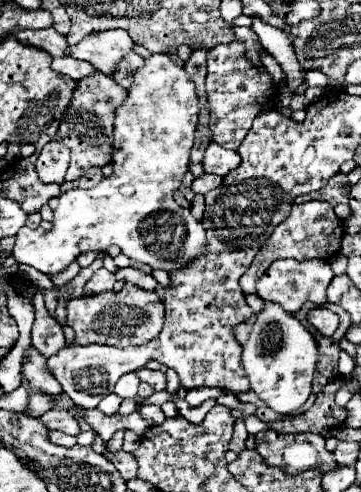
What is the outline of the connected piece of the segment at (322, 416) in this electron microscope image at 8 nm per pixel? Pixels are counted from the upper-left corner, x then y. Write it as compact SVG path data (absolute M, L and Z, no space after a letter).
M333 378L329 384L317 394L315 404L299 416L285 418L279 422L271 422L269 426L283 434L299 434L299 432L315 432L319 434L325 428L339 428L345 422L345 408L335 404L335 392L341 388L341 380Z

